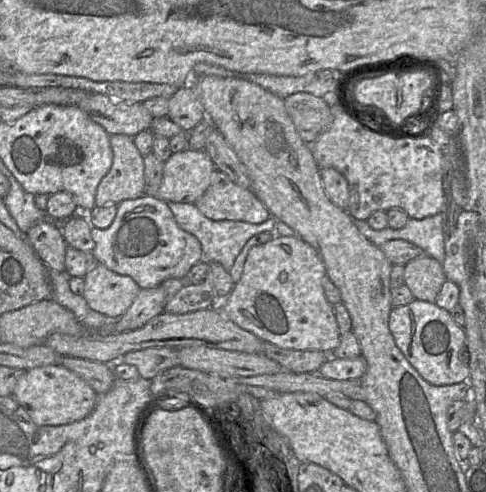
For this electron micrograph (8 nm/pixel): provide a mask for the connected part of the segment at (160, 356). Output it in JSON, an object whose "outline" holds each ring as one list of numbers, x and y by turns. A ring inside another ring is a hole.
{"outline":[[170,346,150,347,128,352,119,361,136,366,140,377,151,380,160,372,178,366,179,355]]}

